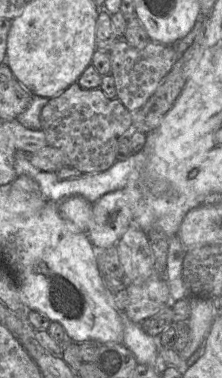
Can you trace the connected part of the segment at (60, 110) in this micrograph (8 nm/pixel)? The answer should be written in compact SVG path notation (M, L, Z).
M75 82L44 106L41 129L48 145L65 153L69 167L83 173L103 172L116 161L120 138L132 130L132 113L118 98L109 99L101 88L85 89Z

